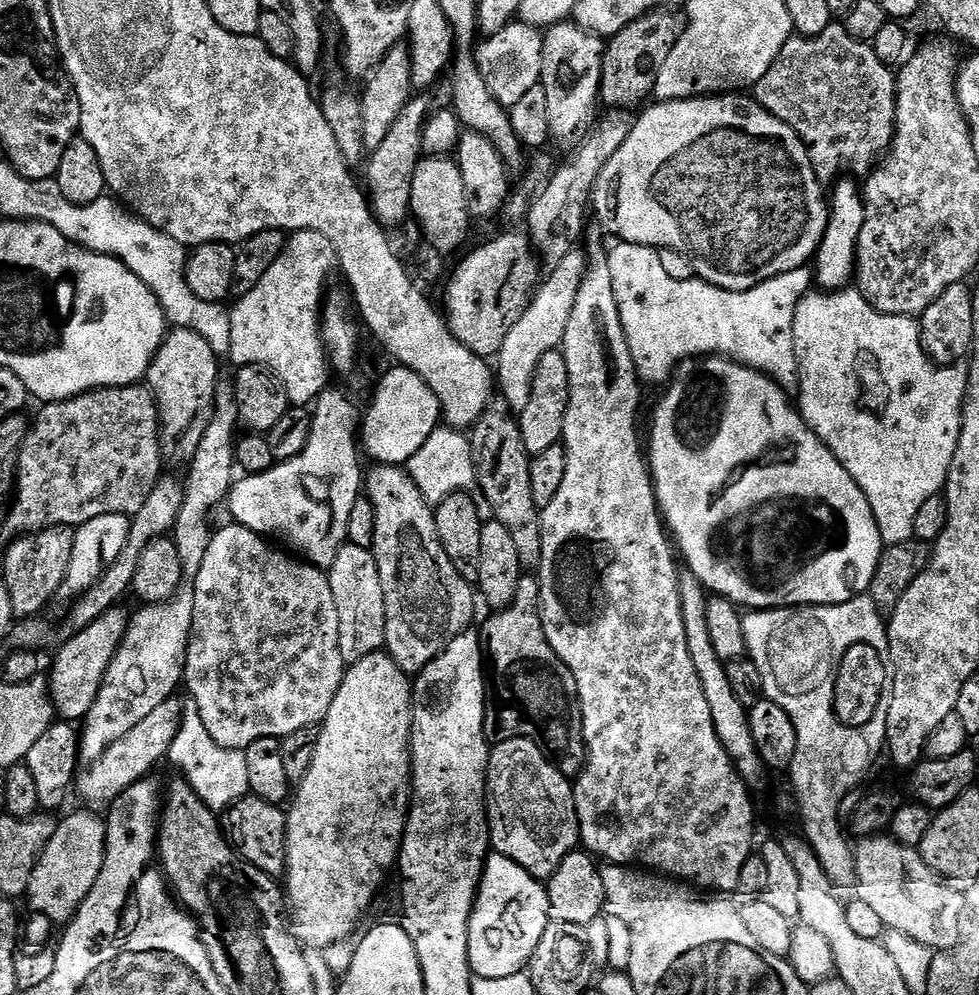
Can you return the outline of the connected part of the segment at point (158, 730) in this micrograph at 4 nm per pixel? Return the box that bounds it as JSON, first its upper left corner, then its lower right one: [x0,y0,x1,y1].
[75,698,183,804]

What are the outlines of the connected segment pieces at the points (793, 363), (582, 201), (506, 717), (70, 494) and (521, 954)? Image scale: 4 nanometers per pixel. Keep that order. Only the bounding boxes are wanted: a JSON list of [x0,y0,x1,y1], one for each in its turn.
[[608,242,814,389],[526,110,634,262],[479,574,588,777],[3,383,162,538],[470,855,550,979]]

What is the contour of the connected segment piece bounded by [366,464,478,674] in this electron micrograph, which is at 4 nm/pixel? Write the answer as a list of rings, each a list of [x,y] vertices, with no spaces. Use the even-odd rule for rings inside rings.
[[[382,464],[373,467],[373,469],[373,472],[369,476],[367,473],[366,476],[366,498],[374,506],[374,542],[372,543],[371,550],[378,562],[378,578],[382,578],[382,594],[386,598],[386,638],[384,639],[384,648],[388,655],[394,658],[394,662],[402,671],[409,674],[419,674],[455,636],[473,627],[472,615],[476,612],[478,596],[474,591],[473,585],[464,580],[462,574],[458,574],[458,570],[454,570],[454,562],[450,562],[450,558],[446,558],[446,550],[438,538],[433,505],[423,496],[422,490],[411,480],[407,471],[395,464]]]

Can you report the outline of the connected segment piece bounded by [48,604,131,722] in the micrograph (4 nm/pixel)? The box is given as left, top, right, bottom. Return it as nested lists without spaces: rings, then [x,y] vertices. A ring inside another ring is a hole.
[[[116,605],[100,615],[86,630],[69,637],[58,652],[51,674],[48,674],[52,704],[57,715],[66,722],[80,722],[88,715],[97,700],[98,690],[104,684],[110,662],[121,646],[131,620],[123,605]]]

